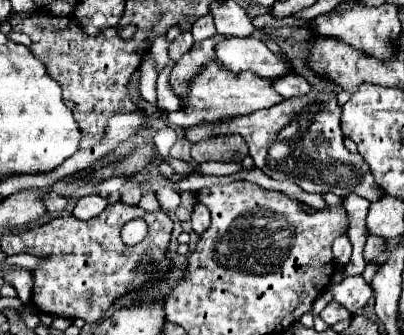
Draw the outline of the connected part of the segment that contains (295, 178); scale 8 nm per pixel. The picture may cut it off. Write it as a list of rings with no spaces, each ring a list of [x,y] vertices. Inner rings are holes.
[[[313,88],[309,96],[289,98],[281,104],[275,104],[267,110],[253,112],[251,116],[239,116],[229,122],[219,124],[195,124],[183,128],[189,142],[201,142],[209,136],[225,136],[239,134],[249,144],[249,154],[259,170],[263,170],[273,180],[291,180],[301,186],[305,192],[327,194],[333,192],[337,196],[357,194],[369,202],[377,202],[383,196],[383,190],[375,184],[369,164],[359,156],[351,154],[343,146],[343,132],[339,124],[341,108],[337,104],[337,94],[325,88]],[[283,144],[281,152],[273,152]],[[331,168],[357,168],[357,176],[329,176]]]

